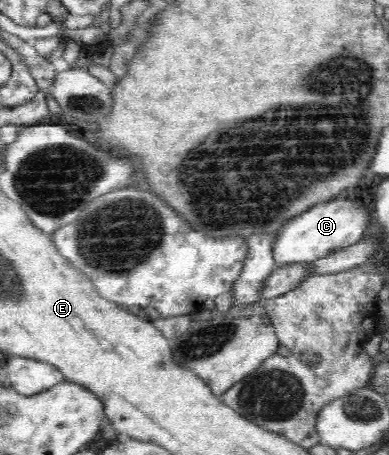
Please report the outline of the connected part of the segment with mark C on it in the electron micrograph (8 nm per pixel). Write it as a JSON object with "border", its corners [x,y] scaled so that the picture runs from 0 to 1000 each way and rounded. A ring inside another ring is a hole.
{"border":[[[851,440],[805,453],[794,466],[753,475],[712,505],[702,567],[712,585],[771,576],[802,576],[835,567],[853,554],[892,545],[923,532],[949,497],[949,468],[941,457],[902,440]]]}

